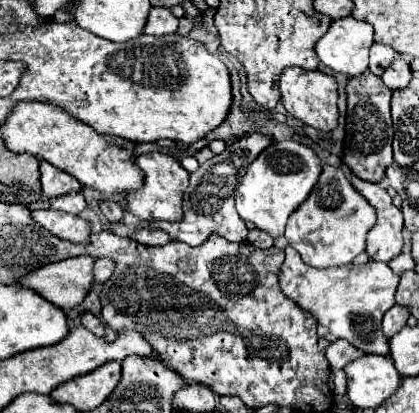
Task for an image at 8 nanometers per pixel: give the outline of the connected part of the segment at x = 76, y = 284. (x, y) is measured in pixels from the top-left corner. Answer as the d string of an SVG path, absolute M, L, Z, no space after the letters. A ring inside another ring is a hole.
M89 257L65 259L61 263L39 267L23 275L17 283L39 293L59 309L73 309L85 299L93 283L93 263L95 261Z

